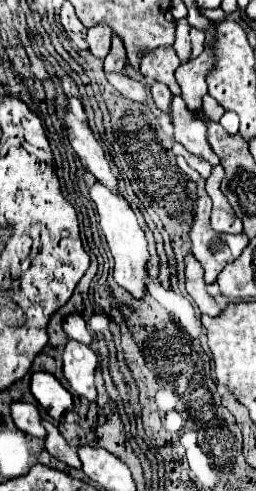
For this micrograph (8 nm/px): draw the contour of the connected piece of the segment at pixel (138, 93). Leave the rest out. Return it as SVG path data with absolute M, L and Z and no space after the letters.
M107 73L107 81L127 99L133 101L145 101L145 85L123 75L123 73Z

